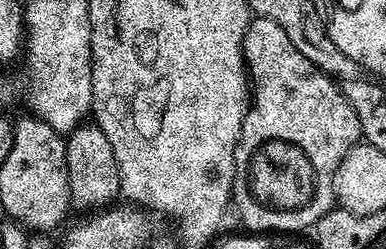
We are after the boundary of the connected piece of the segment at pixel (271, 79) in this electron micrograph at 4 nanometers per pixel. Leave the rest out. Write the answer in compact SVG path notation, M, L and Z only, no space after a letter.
M251 18L242 38L242 56L252 84L252 98L240 135L244 135L246 147L266 137L284 137L308 151L318 173L318 193L308 205L308 229L313 228L318 219L335 206L334 174L340 161L344 161L346 154L362 139L360 117L356 117L356 109L352 109L345 90L325 71L312 65L312 61L288 41L288 33L284 33L276 21Z

